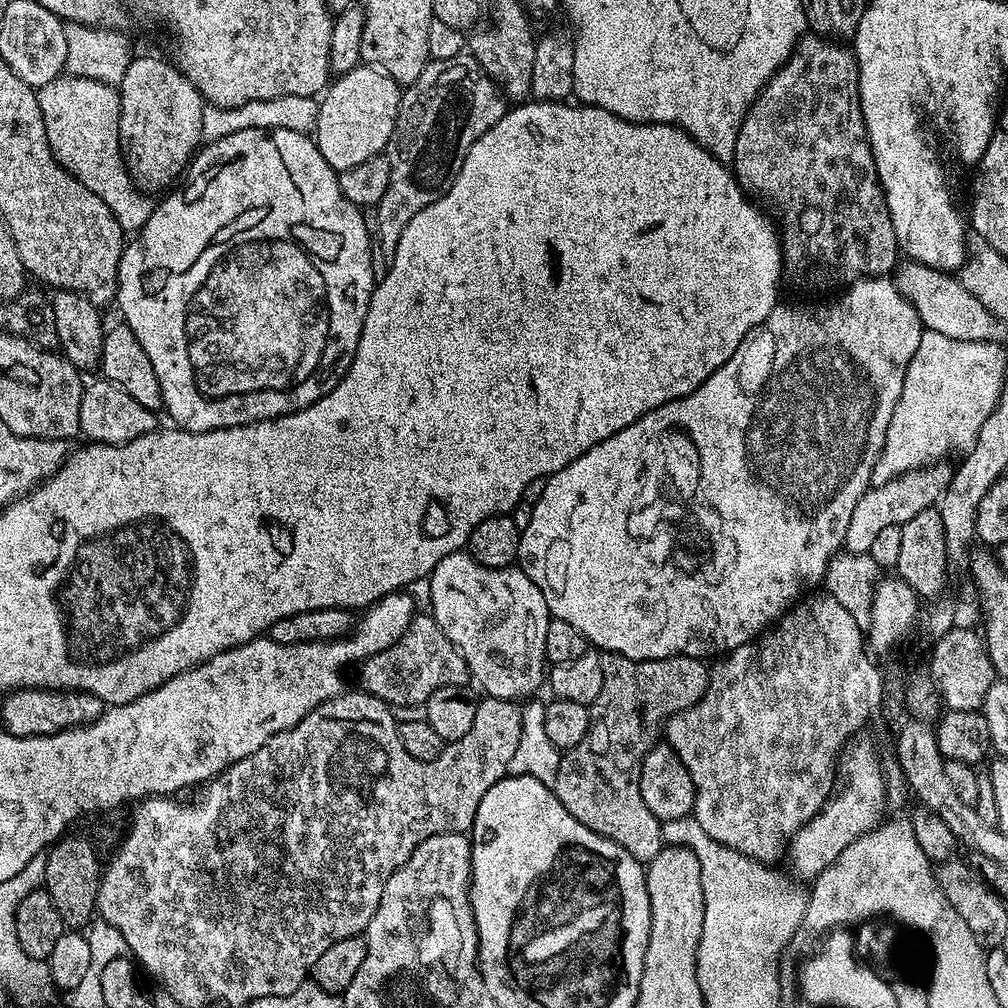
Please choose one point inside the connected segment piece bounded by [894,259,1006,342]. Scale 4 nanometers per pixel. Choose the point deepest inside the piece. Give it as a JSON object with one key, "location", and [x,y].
{"location":[944,305]}

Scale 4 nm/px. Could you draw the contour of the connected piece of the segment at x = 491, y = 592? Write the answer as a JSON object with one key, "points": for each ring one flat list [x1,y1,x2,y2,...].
{"points":[[467,551,446,554,432,575,427,577,428,596,432,599,430,614,438,626,454,642,456,649,466,658,466,666,471,683,484,691,485,697,493,696,499,700,519,701,519,696,528,696,539,684,546,680,546,626,550,613,546,598,538,586,519,566,511,568,491,568,482,566]]}

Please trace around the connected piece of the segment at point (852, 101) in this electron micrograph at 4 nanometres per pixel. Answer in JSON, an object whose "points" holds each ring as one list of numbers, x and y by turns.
{"points":[[815,34,801,36,792,53,788,55,787,62,768,79,766,86,756,95,756,99,749,106,748,113,744,115,744,121,738,130,738,142,734,142,734,158,730,167,736,181,749,197,755,198,757,201,765,200,780,215,778,235,780,237,782,276,787,283,789,280,800,292,824,292,827,288,840,290,847,285,857,284,860,280,866,280,869,276,887,277,898,264,898,259,896,260,898,245,894,234,894,222,890,222,890,210,886,206,886,198,880,185,876,163,872,157,872,143,868,140,866,122,862,118,860,75,858,74,856,53,849,45,847,48,844,44,847,43,837,42,826,36]]}

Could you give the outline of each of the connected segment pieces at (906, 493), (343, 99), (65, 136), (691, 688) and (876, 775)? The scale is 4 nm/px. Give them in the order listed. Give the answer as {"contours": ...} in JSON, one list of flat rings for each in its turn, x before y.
{"contours":[[[933,462,922,468,915,468,885,484,869,487,862,498,858,498,858,506,854,506,854,514,850,514,850,526,846,530,844,548,853,554,866,554,874,538,885,526,900,526,910,522,914,514,922,514,922,510,933,507,943,496,950,482,954,468,950,463]],[[361,66,350,70,344,76,336,76,329,83,319,101,320,109,316,119,314,139,322,158,326,158,326,162,336,173,350,170,350,166,358,166,358,162,366,162,366,158,374,158,387,149,390,134,398,118,401,95,401,85,396,84,394,78,390,78,385,72,371,66]],[[61,74,56,79,46,82,38,89,36,97,42,110,42,122,46,126,46,142,50,142,50,150,58,163,67,168,86,190,94,190,106,206,110,206,110,214,118,218,118,226,126,234,139,232,141,226,148,221,154,207,154,200,149,193,140,191,132,182,132,175,124,161,120,149,120,93,111,84,103,84,94,78]],[[605,652,601,655,602,690,598,698,590,706,590,730,586,730,586,738,578,742,578,746,567,749,560,757,556,781,550,785,556,793,558,802,582,822,594,834,602,834,602,838,610,838,610,842,618,842,626,854,636,860,647,862,652,860,665,842,660,835,661,821,642,802,640,789,640,771,642,762,648,751,661,739,662,729,675,712,684,712,694,706,706,694,709,665,695,656,671,656,661,660,631,660,617,652]],[[853,738,844,746,838,757,838,787,828,797,827,804,809,824,792,835,786,849,787,859,792,859,791,875,800,880,811,882,826,866,830,866,862,834,874,830,885,819,888,789,885,769,880,769,880,756,876,753,876,744,872,740]]]}

